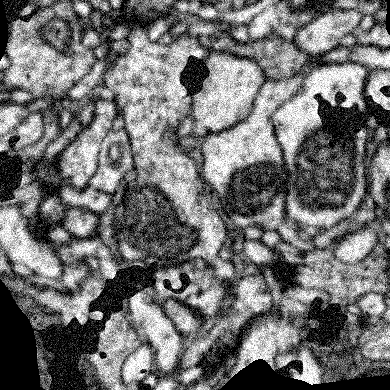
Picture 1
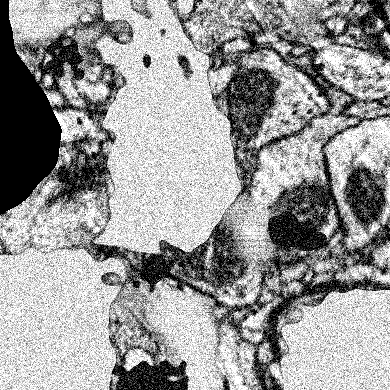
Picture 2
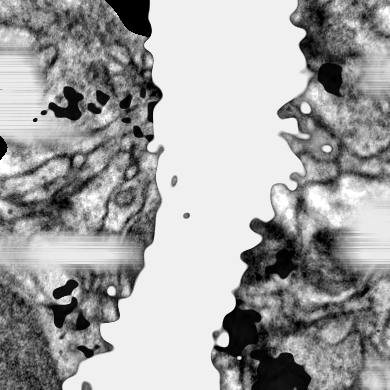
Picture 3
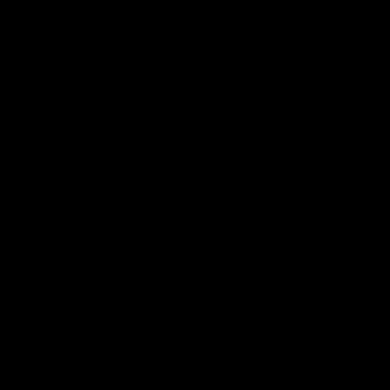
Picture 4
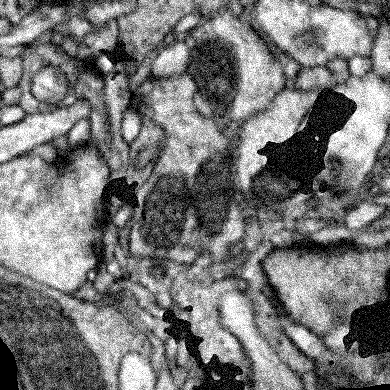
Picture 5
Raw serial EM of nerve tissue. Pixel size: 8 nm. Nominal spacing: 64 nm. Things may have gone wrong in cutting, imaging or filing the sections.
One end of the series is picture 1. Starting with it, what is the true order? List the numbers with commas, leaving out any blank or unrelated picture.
1, 3, 2, 5

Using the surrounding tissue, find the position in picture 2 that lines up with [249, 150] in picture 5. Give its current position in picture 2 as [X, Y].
[267, 174]

